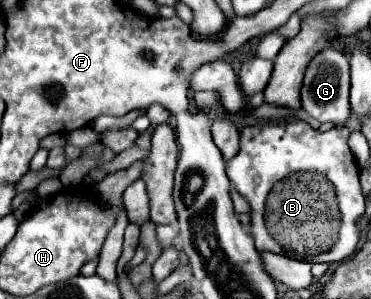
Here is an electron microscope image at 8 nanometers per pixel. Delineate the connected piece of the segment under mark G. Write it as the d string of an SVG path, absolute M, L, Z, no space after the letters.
M326 47L320 51L306 69L302 85L302 109L320 123L344 125L350 115L350 63L342 51Z

